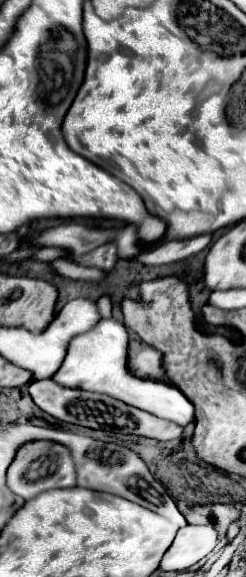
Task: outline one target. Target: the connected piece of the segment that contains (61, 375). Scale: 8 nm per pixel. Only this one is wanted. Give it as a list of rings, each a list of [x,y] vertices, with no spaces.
[[[102,319],[90,331],[80,333],[70,339],[68,353],[66,353],[60,369],[52,375],[52,379],[64,387],[106,393],[106,395],[120,399],[132,407],[148,411],[160,419],[172,421],[180,427],[186,427],[194,419],[192,403],[182,395],[180,389],[170,389],[170,385],[166,385],[162,381],[140,379],[140,377],[132,375],[126,367],[126,345],[128,345],[126,327],[120,321]]]

